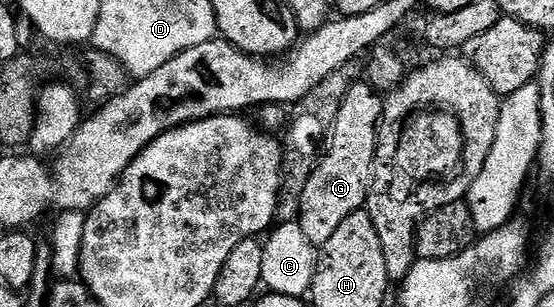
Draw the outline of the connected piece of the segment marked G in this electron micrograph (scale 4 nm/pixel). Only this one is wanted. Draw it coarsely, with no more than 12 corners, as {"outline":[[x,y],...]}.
{"outline":[[356,83],[300,197],[315,247],[366,206],[384,98]]}

